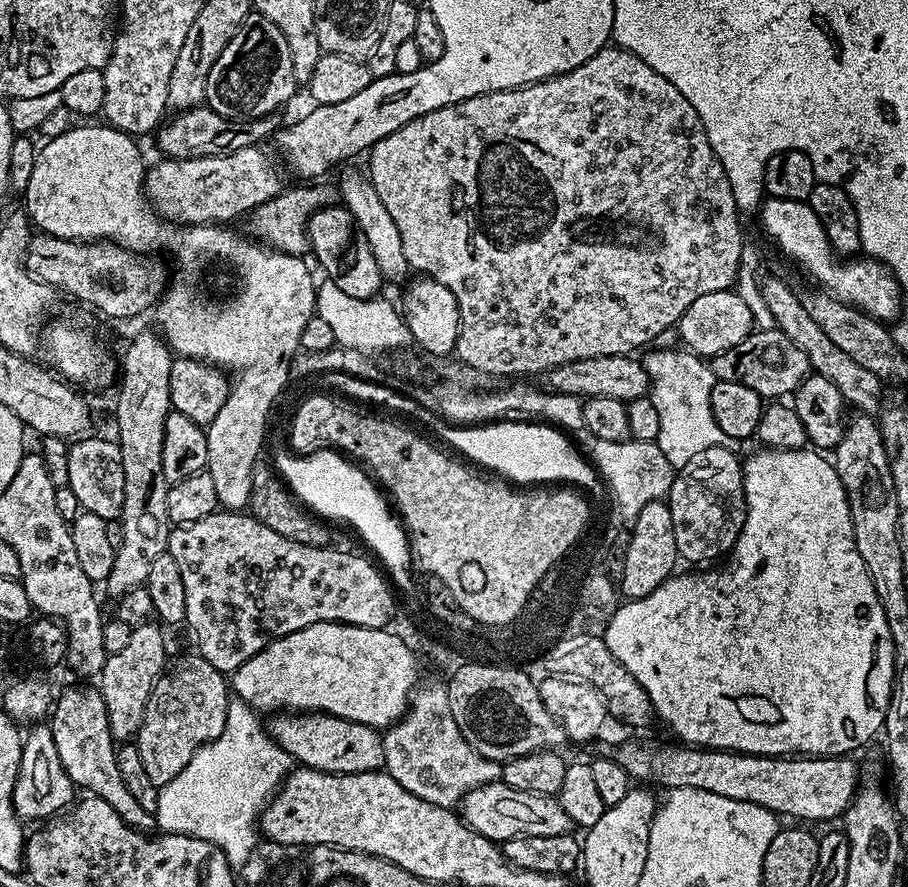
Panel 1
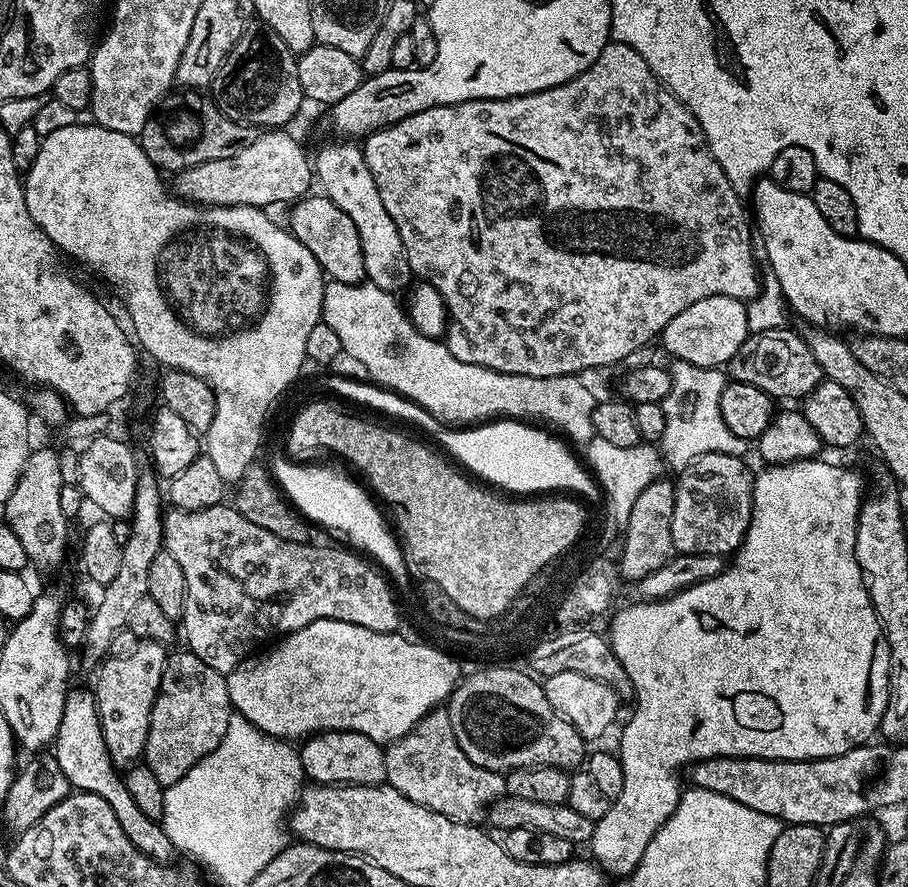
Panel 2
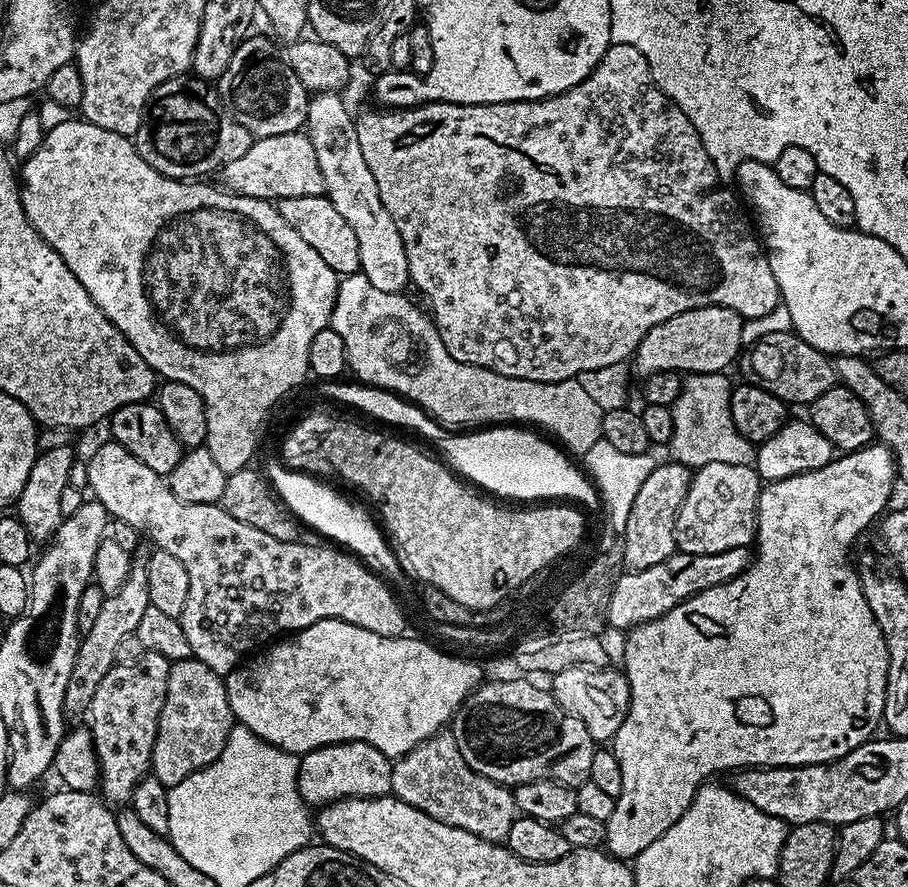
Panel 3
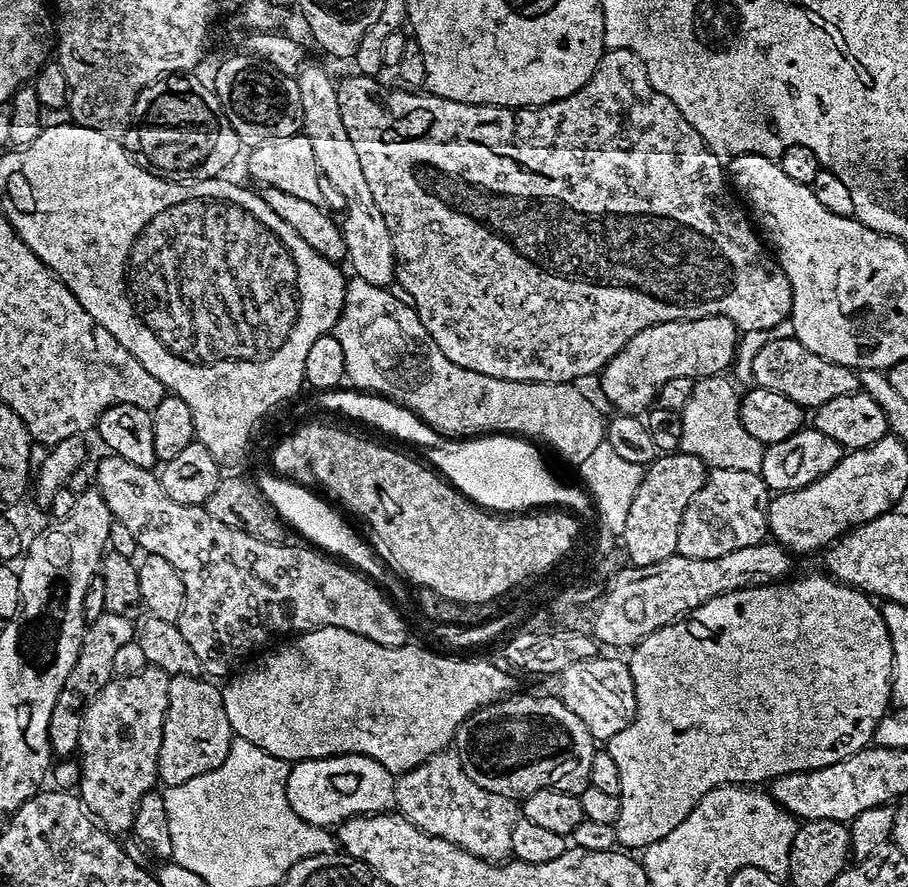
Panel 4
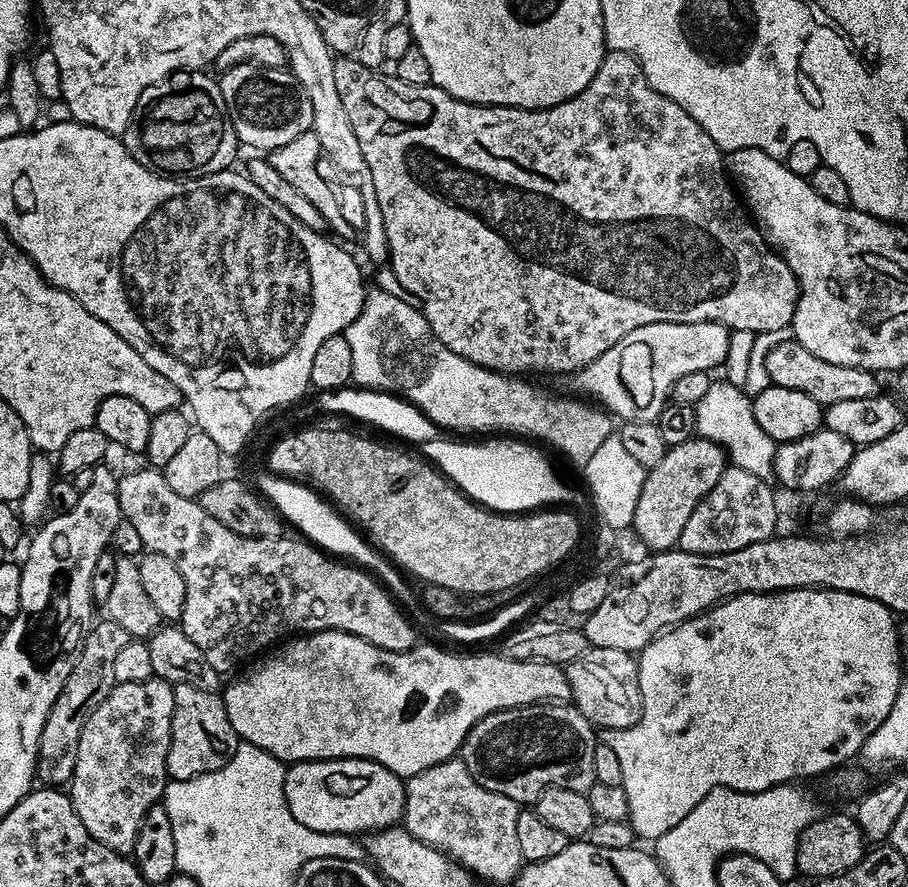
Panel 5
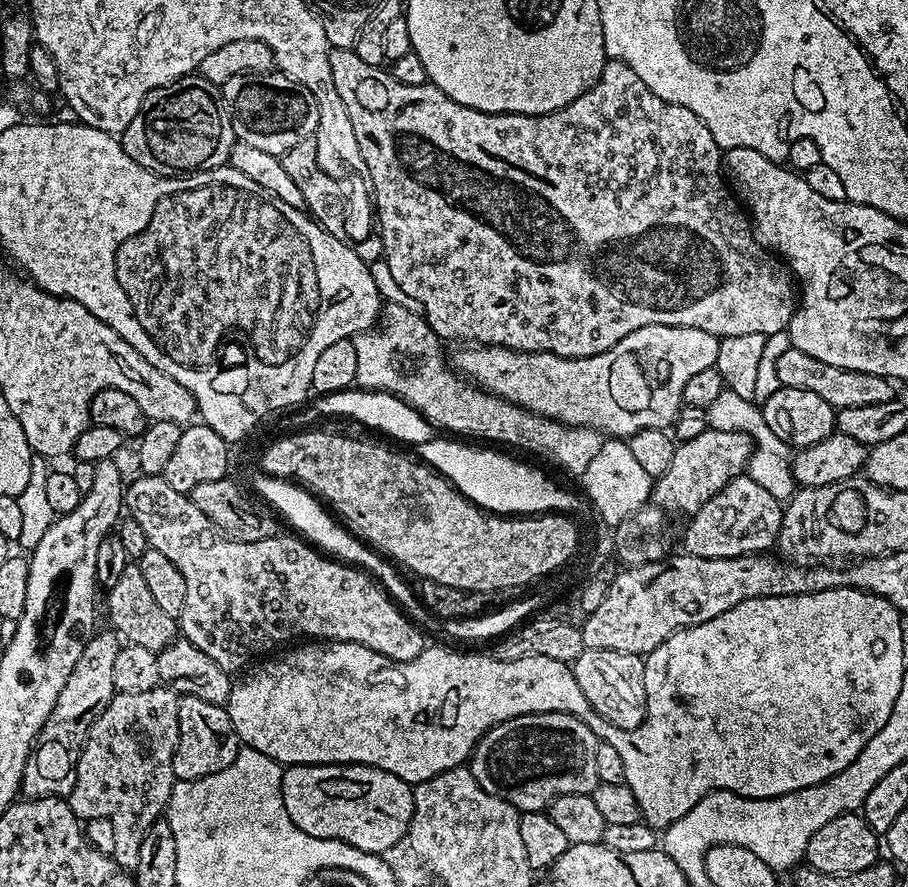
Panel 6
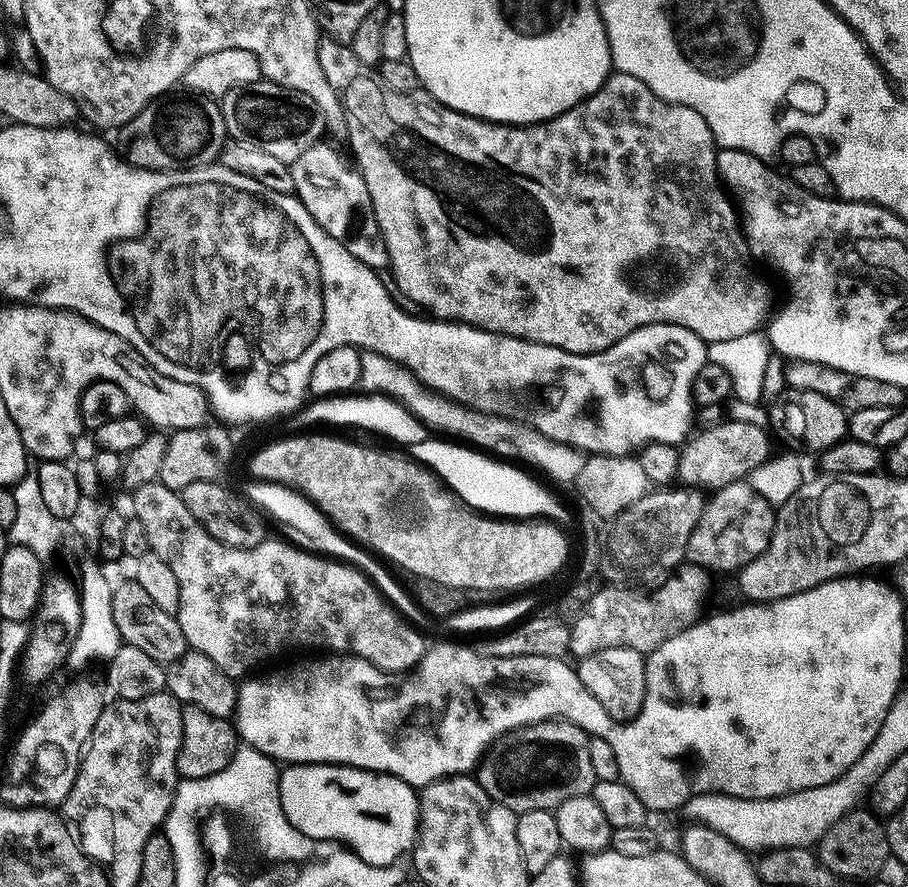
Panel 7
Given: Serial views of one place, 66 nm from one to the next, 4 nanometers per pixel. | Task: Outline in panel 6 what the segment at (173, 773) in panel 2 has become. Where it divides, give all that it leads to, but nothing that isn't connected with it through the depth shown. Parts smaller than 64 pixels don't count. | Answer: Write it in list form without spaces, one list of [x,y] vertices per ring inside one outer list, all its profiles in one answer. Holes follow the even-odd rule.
[[[185,696],[178,710],[178,746],[174,754],[174,774],[177,780],[197,780],[210,774],[218,774],[234,762],[239,754],[242,741],[230,722],[227,707],[202,698]]]

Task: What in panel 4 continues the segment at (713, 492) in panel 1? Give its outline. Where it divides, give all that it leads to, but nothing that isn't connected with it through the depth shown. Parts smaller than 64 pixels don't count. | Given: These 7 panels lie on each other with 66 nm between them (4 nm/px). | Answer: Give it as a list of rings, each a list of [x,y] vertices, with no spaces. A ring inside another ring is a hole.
[[[751,467],[746,470],[714,468],[698,494],[690,498],[682,526],[678,526],[676,555],[686,558],[722,558],[742,546],[765,543],[768,530],[768,501],[770,489]]]

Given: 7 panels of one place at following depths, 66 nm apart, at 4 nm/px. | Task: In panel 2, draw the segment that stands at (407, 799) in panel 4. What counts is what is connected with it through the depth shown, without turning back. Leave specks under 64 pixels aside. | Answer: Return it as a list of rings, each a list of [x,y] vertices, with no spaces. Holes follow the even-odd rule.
[[[433,710],[419,720],[400,740],[393,740],[384,753],[384,779],[394,790],[406,794],[410,802],[426,806],[459,824],[479,825],[490,806],[506,795],[504,776],[494,770],[474,766],[454,738],[447,711]]]

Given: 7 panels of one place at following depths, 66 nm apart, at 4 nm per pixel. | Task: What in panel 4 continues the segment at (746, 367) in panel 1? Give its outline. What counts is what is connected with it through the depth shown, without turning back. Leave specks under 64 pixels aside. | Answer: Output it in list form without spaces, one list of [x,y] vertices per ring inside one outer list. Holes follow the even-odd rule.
[[[795,336],[766,342],[754,357],[753,370],[755,383],[759,387],[778,390],[778,394],[786,394],[786,398],[798,402],[800,408],[805,410],[815,410],[822,406],[822,402],[830,402],[830,398],[838,398],[841,394],[861,391],[857,369],[830,362],[814,354],[814,350],[806,350],[806,346],[802,346]]]

